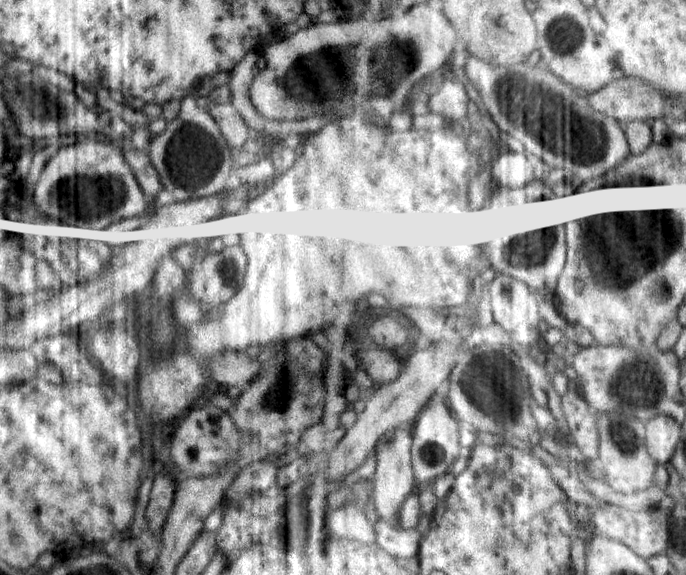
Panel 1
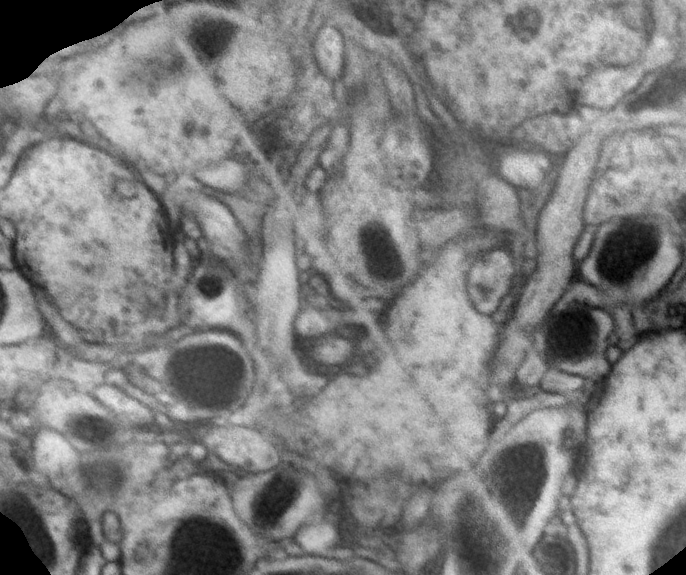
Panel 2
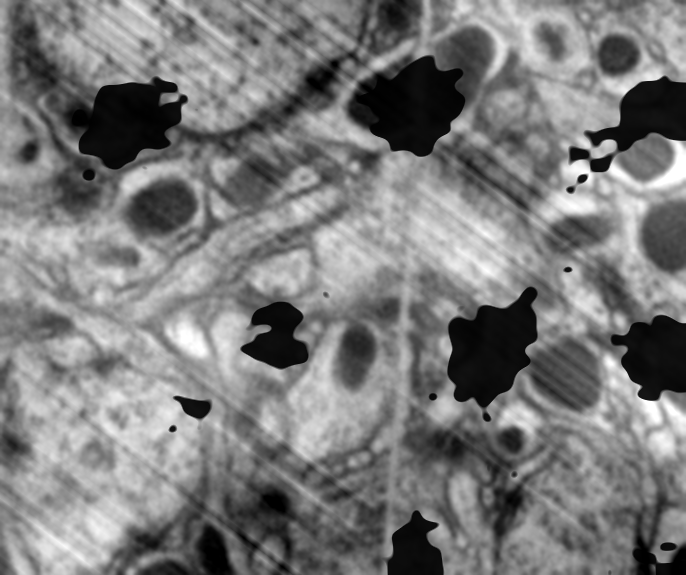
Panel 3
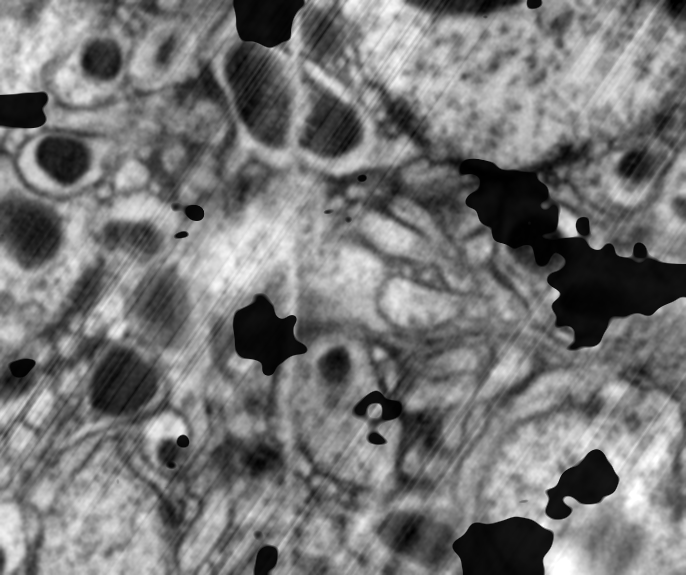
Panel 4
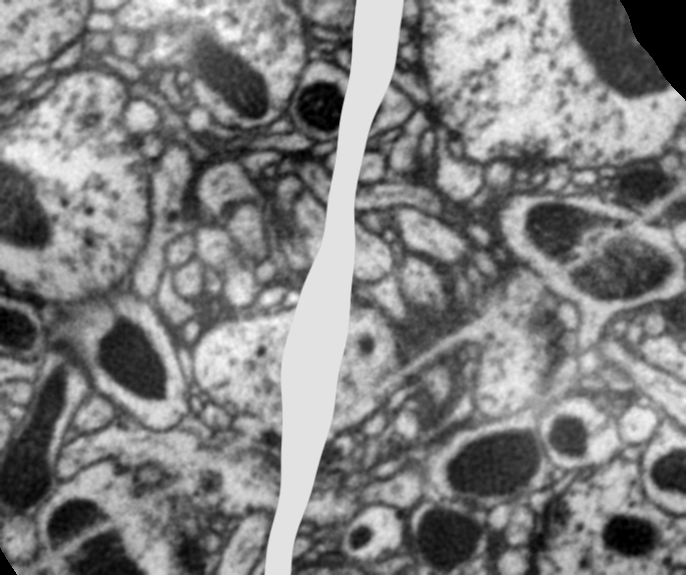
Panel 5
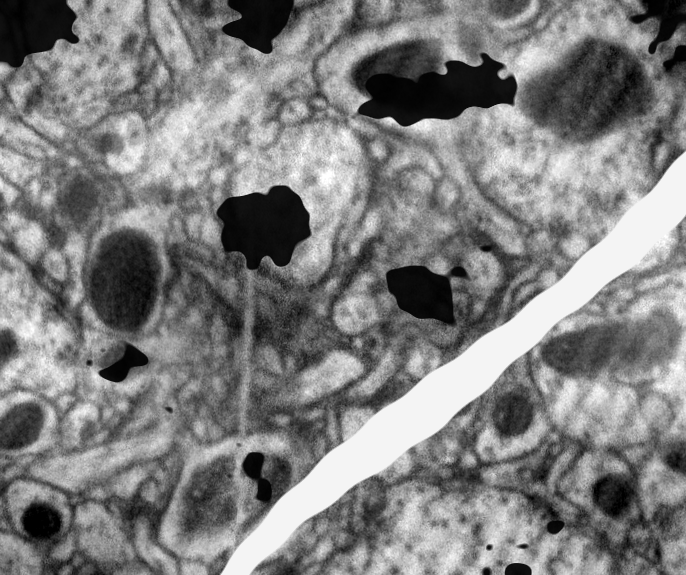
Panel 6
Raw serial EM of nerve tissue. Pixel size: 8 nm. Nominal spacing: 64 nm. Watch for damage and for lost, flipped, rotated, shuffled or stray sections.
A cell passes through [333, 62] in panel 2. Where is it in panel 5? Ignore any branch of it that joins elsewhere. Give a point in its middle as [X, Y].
[94, 413]

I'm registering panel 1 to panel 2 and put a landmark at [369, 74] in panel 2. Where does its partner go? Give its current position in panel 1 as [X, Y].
[178, 520]

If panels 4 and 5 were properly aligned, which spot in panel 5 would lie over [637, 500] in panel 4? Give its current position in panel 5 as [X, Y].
[18, 154]

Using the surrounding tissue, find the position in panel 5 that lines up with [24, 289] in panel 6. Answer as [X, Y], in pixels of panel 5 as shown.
[561, 542]

